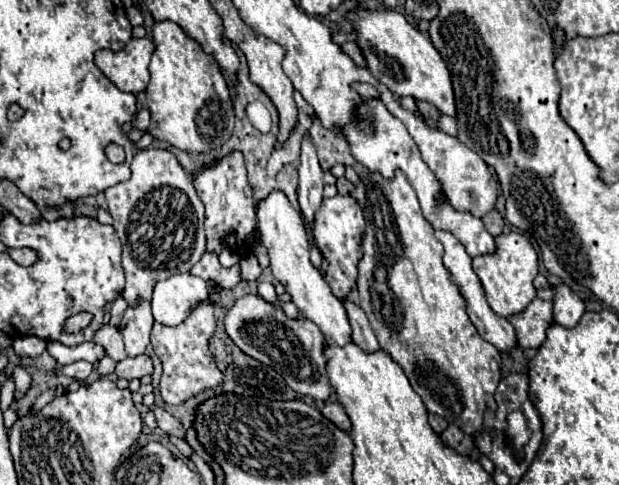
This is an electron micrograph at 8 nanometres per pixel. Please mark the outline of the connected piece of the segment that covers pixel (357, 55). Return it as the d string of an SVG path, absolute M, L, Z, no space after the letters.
M351 41L351 43L343 43L343 51L345 51L345 53L347 53L359 67L365 67L365 65L367 65L365 55L363 55L361 47L359 47L355 41Z

